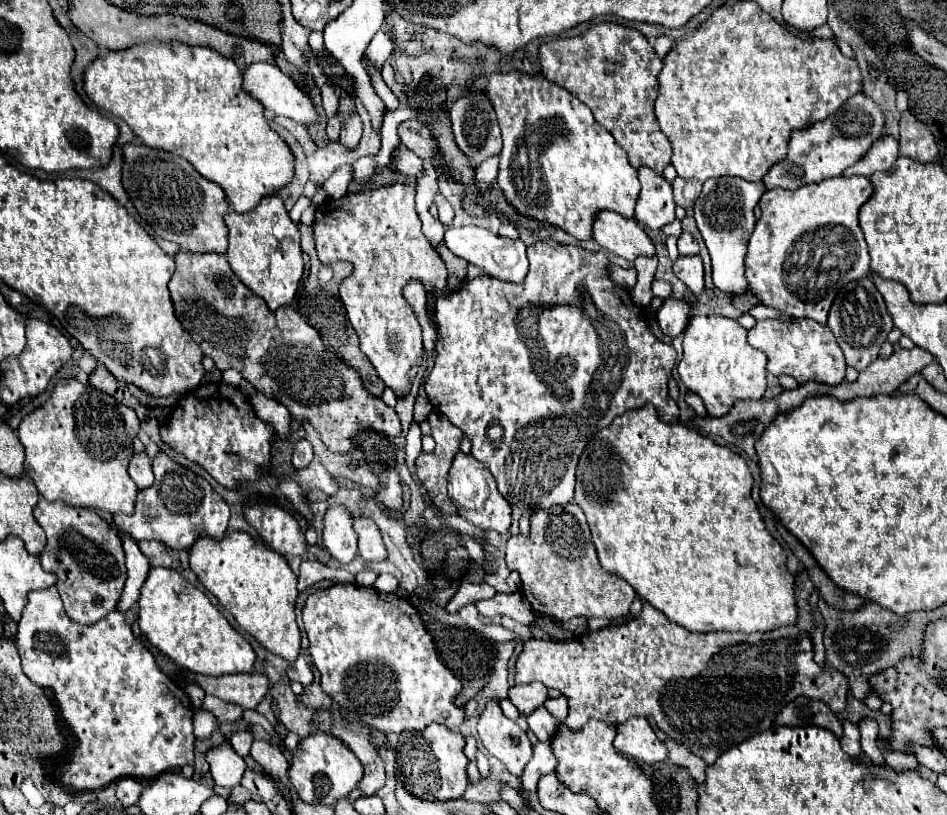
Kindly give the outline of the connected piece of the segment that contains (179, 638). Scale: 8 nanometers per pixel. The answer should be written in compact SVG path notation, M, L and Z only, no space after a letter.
M152 567L140 589L138 607L138 625L142 635L182 669L214 677L252 671L256 655L250 643L226 621L226 617L208 601L200 589L192 587L176 571L166 567Z

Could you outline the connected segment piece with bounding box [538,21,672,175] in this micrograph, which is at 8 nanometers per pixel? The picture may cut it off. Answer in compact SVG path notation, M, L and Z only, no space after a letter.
M606 21L592 25L584 35L568 39L568 55L560 45L542 43L538 49L542 75L568 89L594 115L594 119L628 153L632 167L650 167L658 175L670 165L672 145L654 117L654 99L658 95L658 73L662 59L656 57L648 39L630 27Z

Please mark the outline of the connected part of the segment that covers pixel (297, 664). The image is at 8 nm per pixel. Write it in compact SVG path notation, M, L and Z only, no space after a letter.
M300 655L294 663L288 665L288 677L290 677L290 681L302 683L304 687L308 687L308 685L312 683L314 675L312 675L312 671L310 671L310 667L308 667L306 655Z

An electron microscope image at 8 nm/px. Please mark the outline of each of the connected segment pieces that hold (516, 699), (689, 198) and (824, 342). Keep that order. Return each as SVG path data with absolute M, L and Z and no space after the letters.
M530 683L520 687L516 685L516 687L510 687L508 699L516 705L520 715L530 715L534 709L544 705L544 701L548 699L548 693L546 689L540 687L540 683Z
M676 177L672 183L672 191L674 191L674 203L684 209L690 209L690 207L694 207L694 201L702 191L702 183Z
M792 317L790 321L766 319L756 323L748 331L748 343L768 355L768 371L776 377L790 375L800 385L812 379L824 385L838 385L844 381L846 371L844 353L838 347L834 335L830 333L830 327L818 325L818 321L796 319L796 317Z

